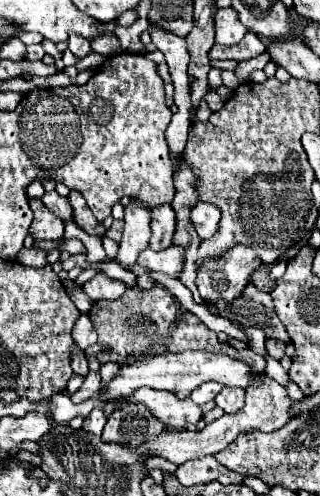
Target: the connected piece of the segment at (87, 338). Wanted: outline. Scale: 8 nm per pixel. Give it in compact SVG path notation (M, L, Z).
M81 314L81 318L73 326L73 340L81 350L87 350L91 344L97 342L97 332L89 320L87 314Z

